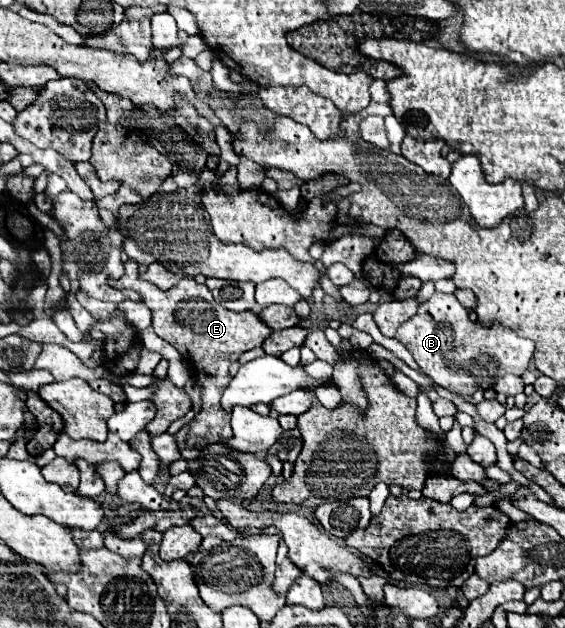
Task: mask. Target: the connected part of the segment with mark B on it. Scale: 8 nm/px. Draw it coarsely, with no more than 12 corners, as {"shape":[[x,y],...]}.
{"shape":[[435,293],[395,339],[463,397],[523,375],[533,341]]}

